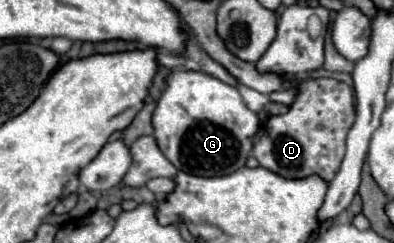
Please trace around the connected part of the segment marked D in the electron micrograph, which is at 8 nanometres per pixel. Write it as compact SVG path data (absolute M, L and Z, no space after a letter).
M316 78L308 80L302 86L298 86L300 94L296 96L290 112L272 116L266 124L264 136L254 144L252 156L258 160L258 164L282 178L290 180L302 180L308 176L318 174L324 182L330 182L334 174L340 168L340 162L344 158L344 144L346 144L346 134L350 126L354 124L354 92L348 84L334 80L334 78Z

